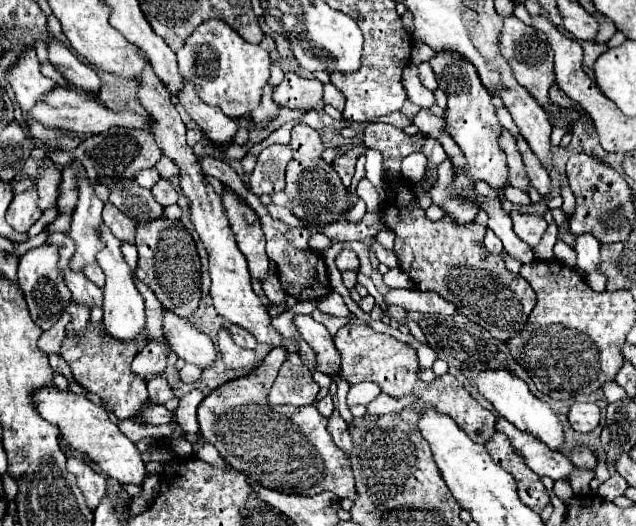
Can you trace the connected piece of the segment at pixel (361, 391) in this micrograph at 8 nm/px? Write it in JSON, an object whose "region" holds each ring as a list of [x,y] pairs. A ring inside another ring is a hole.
{"region":[[[371,381],[351,385],[349,395],[347,395],[347,407],[353,407],[353,405],[369,405],[377,395],[379,395],[379,387],[375,383],[371,383]]]}

